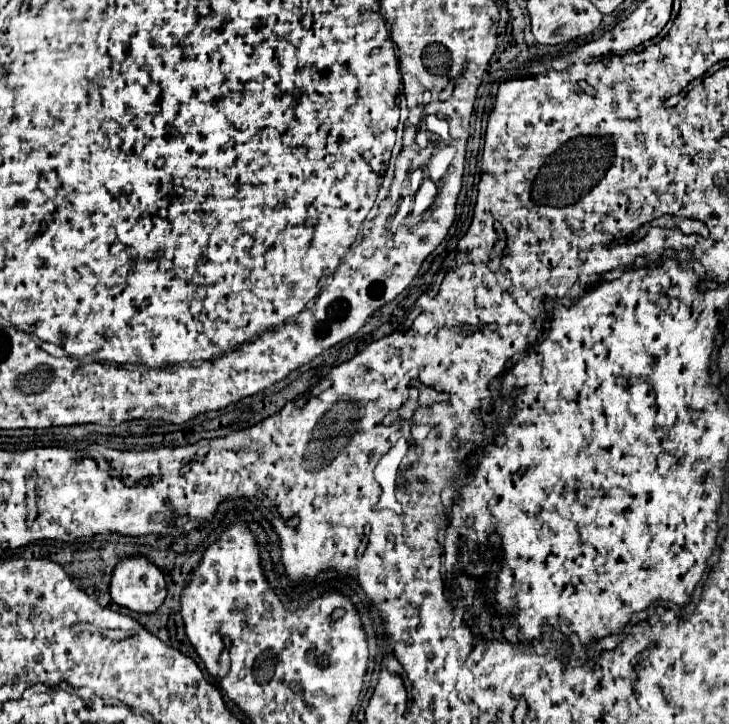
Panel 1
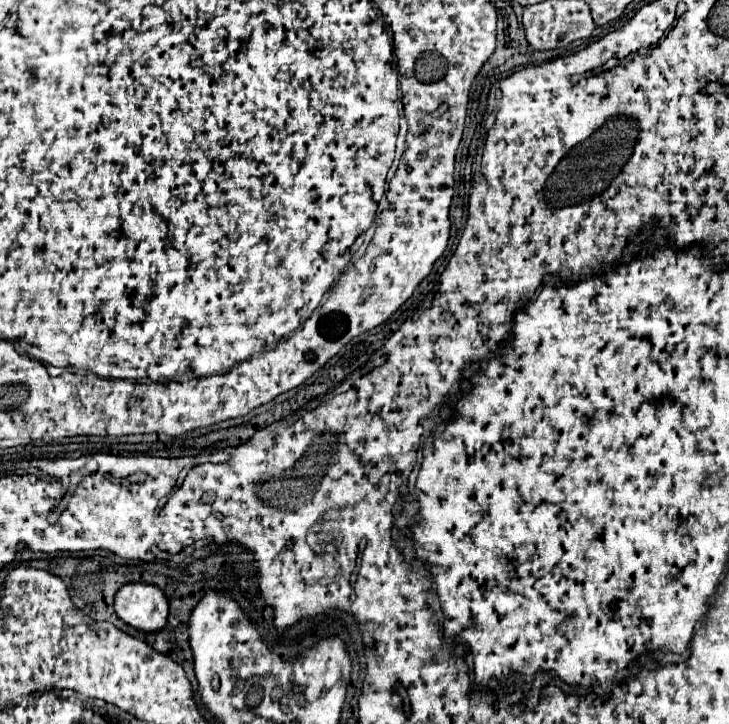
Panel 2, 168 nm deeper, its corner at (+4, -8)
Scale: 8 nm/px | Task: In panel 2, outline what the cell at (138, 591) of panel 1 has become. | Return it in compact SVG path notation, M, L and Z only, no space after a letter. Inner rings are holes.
M131 582L121 586L115 594L113 608L123 622L143 632L161 630L169 614L165 594L157 586L145 582Z

